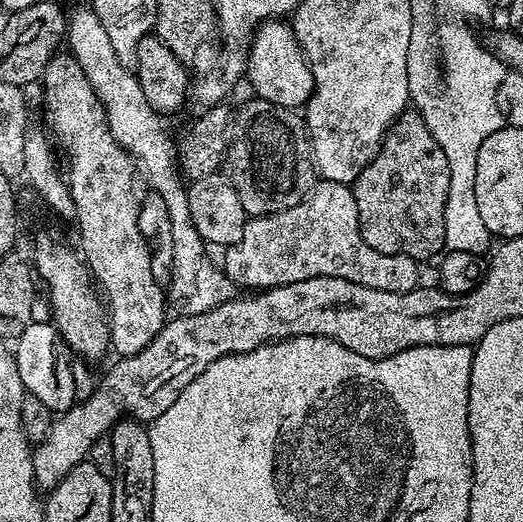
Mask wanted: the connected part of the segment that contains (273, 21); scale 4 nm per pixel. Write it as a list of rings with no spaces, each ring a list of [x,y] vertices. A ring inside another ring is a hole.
[[[273,17],[256,28],[252,35],[252,46],[248,48],[246,79],[252,82],[257,99],[293,109],[303,108],[307,104],[314,89],[314,77],[291,22]]]

